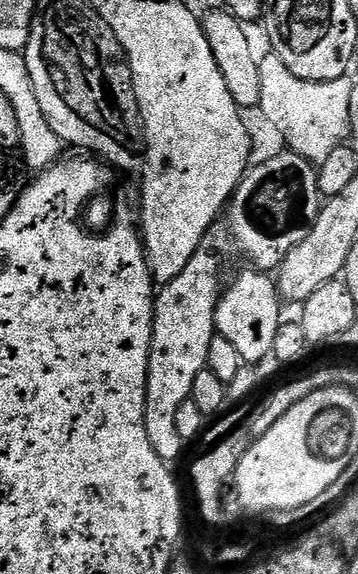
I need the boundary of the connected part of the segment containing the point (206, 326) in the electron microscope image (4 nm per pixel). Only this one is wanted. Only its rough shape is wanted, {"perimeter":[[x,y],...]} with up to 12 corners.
{"perimeter":[[201,249],[156,295],[146,437],[183,453],[178,408],[208,367],[220,259]]}

